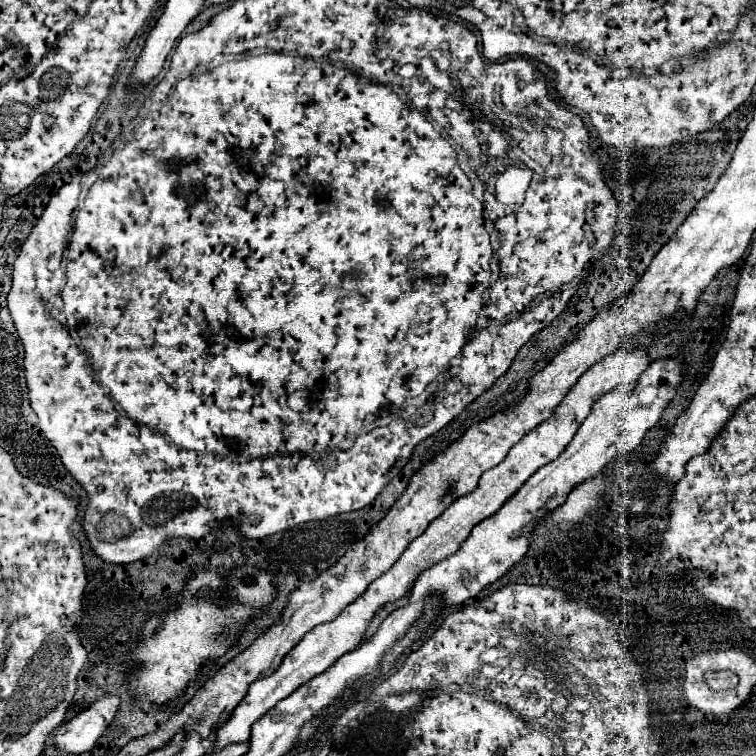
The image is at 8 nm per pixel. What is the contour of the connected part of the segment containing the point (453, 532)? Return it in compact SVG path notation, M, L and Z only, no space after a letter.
M644 349L616 351L608 357L604 357L602 361L598 361L598 365L592 365L578 379L574 389L570 389L570 393L564 397L562 405L554 411L554 417L550 417L546 423L540 423L536 429L532 429L528 435L524 435L508 451L508 455L502 463L498 463L496 467L492 467L490 471L486 471L480 477L480 481L478 481L478 485L472 493L458 497L438 519L434 519L432 525L406 547L406 551L400 555L400 559L382 577L374 579L368 585L368 589L362 595L356 597L356 601L346 605L338 613L336 619L310 629L298 641L298 645L284 657L284 661L282 661L280 669L276 669L276 673L272 673L270 677L258 679L250 685L248 695L242 699L238 709L234 709L230 721L226 725L222 725L222 729L218 729L218 745L214 747L214 751L220 751L228 743L248 741L252 725L264 713L268 713L278 701L282 701L282 697L288 697L294 689L298 689L298 685L304 685L306 681L310 681L310 677L316 677L322 671L326 671L338 657L342 657L342 653L346 653L350 649L356 649L362 643L362 639L364 639L364 635L366 635L366 631L368 631L368 627L370 627L378 609L382 609L386 603L394 603L394 601L402 599L412 589L412 585L416 583L416 579L422 571L430 569L432 565L436 565L442 559L456 553L460 549L460 545L468 539L474 525L478 525L482 519L494 515L512 497L512 493L518 491L524 481L528 481L528 477L534 471L538 471L546 463L554 461L564 451L564 447L572 441L572 437L578 431L578 427L582 425L582 421L590 415L592 405L602 395L616 389L618 385L632 385L634 387L640 373L648 365L650 365L650 357Z

